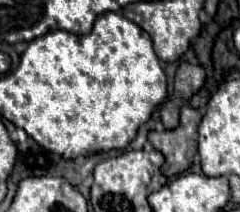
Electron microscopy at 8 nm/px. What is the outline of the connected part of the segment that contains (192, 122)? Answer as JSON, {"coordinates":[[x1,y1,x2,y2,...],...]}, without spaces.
{"coordinates":[[184,105,180,109,178,129,162,131,162,133,156,133,156,131,148,133,148,141,154,145,154,149,158,149,164,155,166,165,174,173,182,173,192,165,192,159,198,149,198,141,196,141,198,123,200,123,198,109]]}

